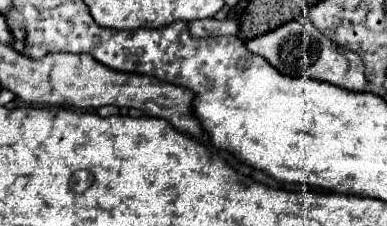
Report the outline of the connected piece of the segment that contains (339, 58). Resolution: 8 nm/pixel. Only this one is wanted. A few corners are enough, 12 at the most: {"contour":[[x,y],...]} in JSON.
{"contour":[[305,16],[245,46],[275,70],[361,92],[361,58]]}

